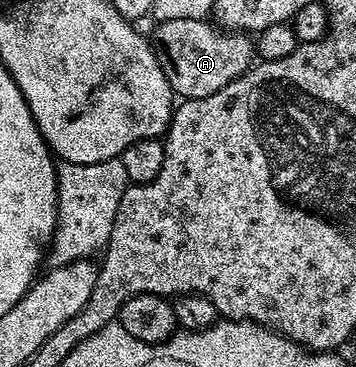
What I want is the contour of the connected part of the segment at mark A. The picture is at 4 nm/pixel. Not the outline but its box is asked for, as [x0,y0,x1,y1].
[150,18,254,99]

